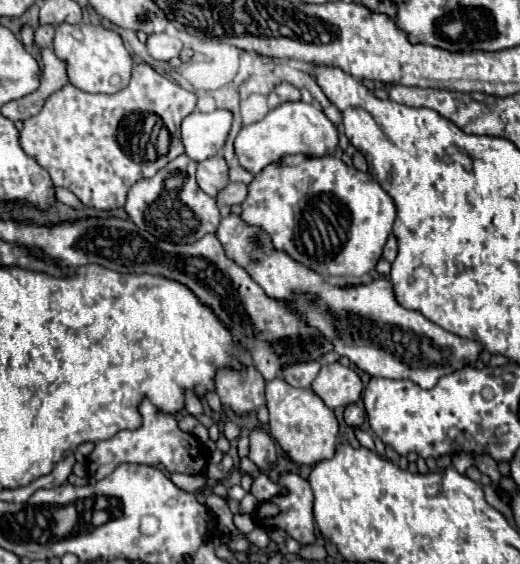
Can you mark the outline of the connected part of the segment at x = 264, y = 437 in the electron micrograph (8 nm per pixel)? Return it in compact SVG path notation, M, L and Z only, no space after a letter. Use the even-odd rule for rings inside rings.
M264 428L250 430L250 452L248 458L262 470L268 470L276 464L276 446L270 434Z

